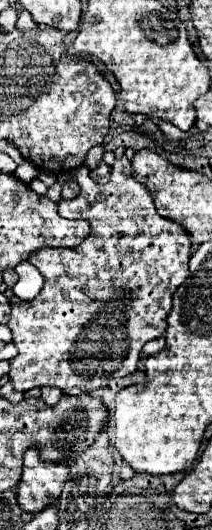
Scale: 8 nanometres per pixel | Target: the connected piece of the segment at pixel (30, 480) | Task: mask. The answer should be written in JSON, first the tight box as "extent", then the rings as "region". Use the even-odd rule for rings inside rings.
{"extent":[16,447,70,513],"region":[[[38,447],[26,449],[22,479],[16,487],[18,503],[28,513],[40,511],[42,507],[54,503],[62,493],[64,481],[70,477],[66,465],[44,461],[38,453]]]}

